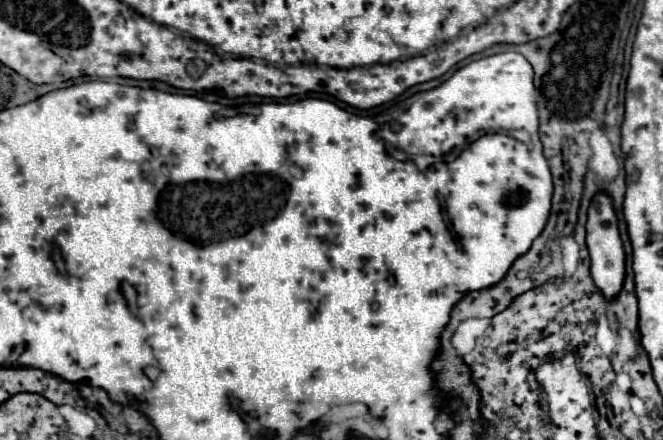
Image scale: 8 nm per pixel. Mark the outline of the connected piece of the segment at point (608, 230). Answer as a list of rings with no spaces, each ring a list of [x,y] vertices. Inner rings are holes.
[[[599,192],[589,208],[589,218],[587,218],[587,248],[591,256],[591,278],[599,292],[603,294],[605,300],[617,298],[619,290],[623,288],[623,278],[625,278],[625,252],[623,252],[623,242],[619,238],[617,230],[617,216],[611,206],[611,198],[603,192]]]

